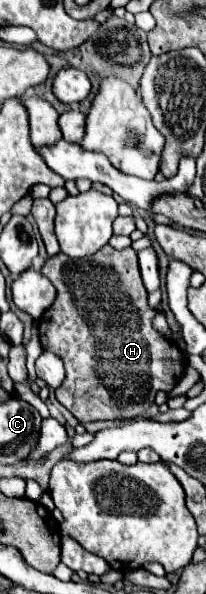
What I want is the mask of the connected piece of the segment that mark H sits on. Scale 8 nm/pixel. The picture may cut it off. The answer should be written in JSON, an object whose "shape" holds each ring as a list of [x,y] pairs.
{"shape":[[[104,245],[88,259],[70,259],[68,255],[58,253],[44,263],[42,273],[52,281],[58,295],[40,319],[40,343],[42,349],[64,361],[66,379],[56,389],[56,399],[80,423],[102,419],[136,419],[150,407],[150,403],[154,403],[154,393],[170,391],[184,375],[186,357],[180,355],[180,347],[152,327],[156,313],[148,305],[148,293],[144,289],[138,257],[132,247],[116,251],[112,245]]]}

